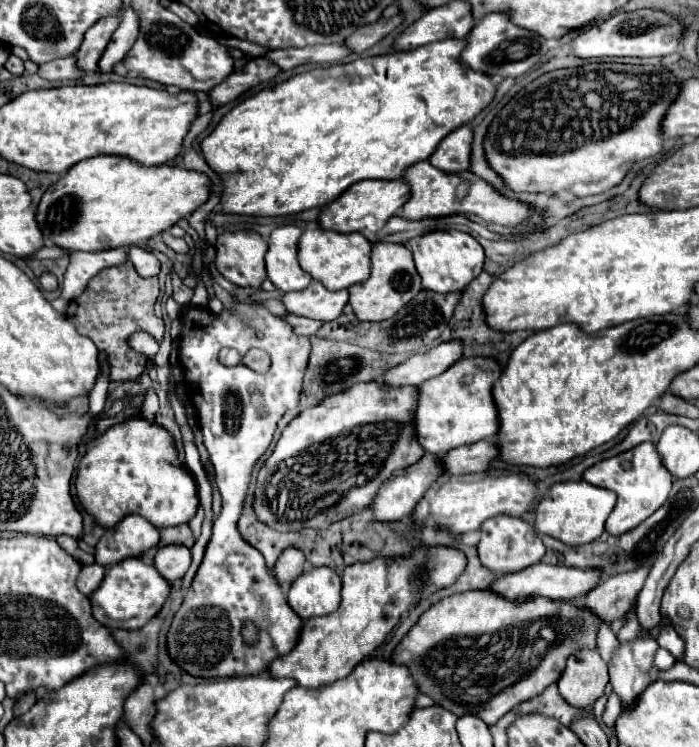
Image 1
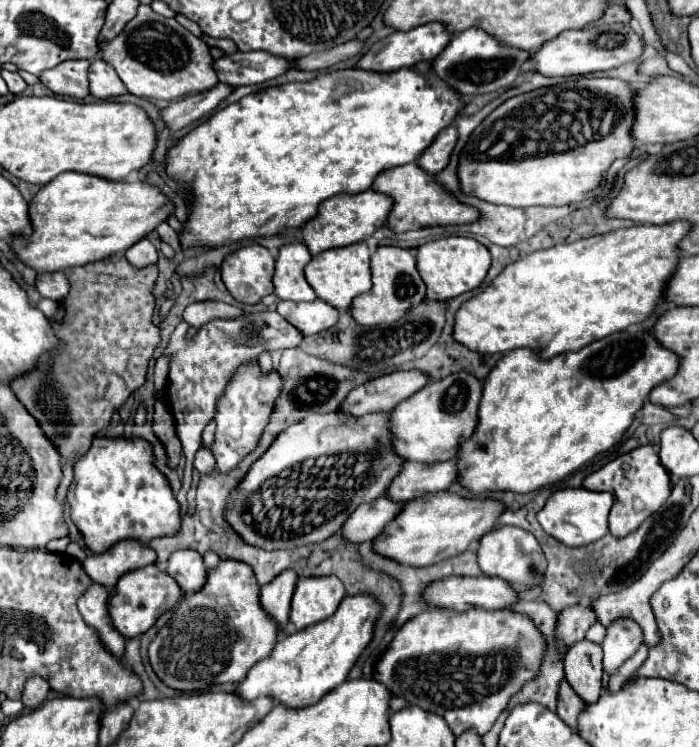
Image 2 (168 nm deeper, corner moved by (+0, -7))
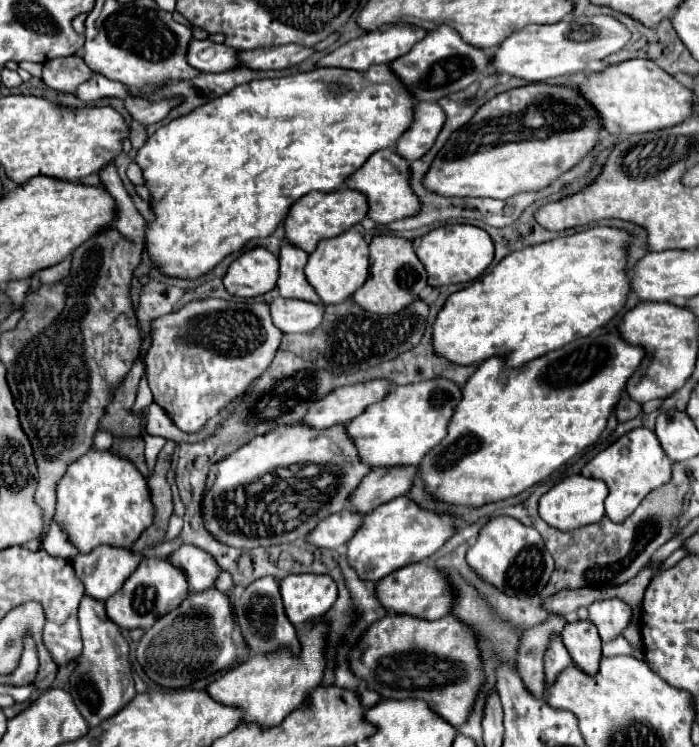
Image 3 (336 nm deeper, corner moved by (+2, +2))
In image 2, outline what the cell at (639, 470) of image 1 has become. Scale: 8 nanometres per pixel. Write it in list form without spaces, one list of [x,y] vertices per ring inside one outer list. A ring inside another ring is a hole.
[[[643,445],[585,477],[583,487],[589,491],[609,491],[613,495],[613,507],[609,513],[609,533],[613,537],[627,537],[629,533],[637,531],[641,523],[667,501],[673,483],[667,469],[661,465],[653,445]]]

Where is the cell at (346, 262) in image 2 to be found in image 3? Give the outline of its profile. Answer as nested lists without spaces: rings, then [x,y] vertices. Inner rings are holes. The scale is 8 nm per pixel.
[[[347,230],[335,238],[319,240],[317,250],[309,256],[309,262],[305,266],[305,276],[323,304],[341,304],[345,298],[353,296],[353,292],[361,288],[369,276],[367,242],[357,230]]]

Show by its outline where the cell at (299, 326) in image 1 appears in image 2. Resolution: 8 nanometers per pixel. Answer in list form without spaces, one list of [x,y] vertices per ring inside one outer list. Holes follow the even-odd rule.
[[[263,311],[263,313],[247,313],[239,319],[215,319],[203,325],[193,341],[185,339],[189,325],[181,321],[177,329],[171,335],[171,341],[165,349],[165,355],[171,355],[169,365],[169,381],[167,381],[167,407],[171,415],[175,417],[177,425],[177,437],[181,439],[183,453],[187,459],[185,465],[185,477],[182,479],[182,488],[176,495],[181,505],[183,516],[188,508],[187,492],[191,488],[193,475],[193,457],[201,443],[201,431],[203,427],[213,419],[215,415],[215,401],[219,393],[223,393],[223,387],[237,365],[257,359],[261,351],[275,351],[275,349],[287,349],[297,347],[303,341],[303,333],[295,329],[291,323],[287,323],[277,311]]]

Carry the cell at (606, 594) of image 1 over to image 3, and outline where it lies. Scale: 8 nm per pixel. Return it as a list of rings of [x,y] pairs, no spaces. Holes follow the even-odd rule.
[[[549,616],[543,624],[527,630],[521,636],[517,656],[515,656],[517,672],[525,688],[537,698],[543,698],[543,692],[545,692],[543,654],[545,654],[545,644],[549,644],[549,632],[561,632],[563,626],[565,626],[565,618]]]

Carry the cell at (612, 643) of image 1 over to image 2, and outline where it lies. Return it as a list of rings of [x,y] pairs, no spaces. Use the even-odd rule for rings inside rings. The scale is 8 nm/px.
[[[595,623],[595,625],[591,625],[589,631],[587,631],[587,639],[593,641],[593,643],[597,643],[597,645],[601,645],[603,639],[605,639],[605,631],[607,631],[607,629],[605,629],[601,623]]]

